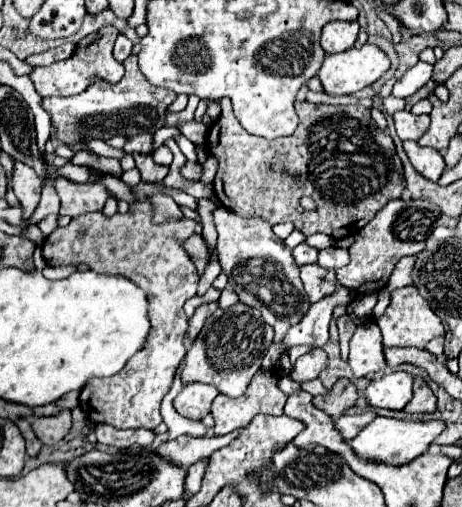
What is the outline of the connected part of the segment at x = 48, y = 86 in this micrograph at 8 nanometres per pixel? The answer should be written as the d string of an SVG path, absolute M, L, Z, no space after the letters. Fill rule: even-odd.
M106 25L98 33L92 33L92 35L84 37L78 43L76 51L72 53L72 57L68 57L64 61L56 61L56 63L52 63L48 67L34 67L32 73L30 73L30 79L34 81L38 95L40 97L48 97L48 95L60 95L60 97L78 95L80 91L84 91L90 85L90 79L94 75L98 75L98 77L102 77L102 79L106 79L110 83L120 81L120 77L124 75L124 67L112 55L112 47L114 47L116 37L118 37L118 29L114 25Z

